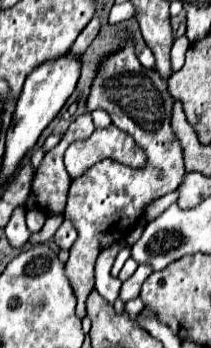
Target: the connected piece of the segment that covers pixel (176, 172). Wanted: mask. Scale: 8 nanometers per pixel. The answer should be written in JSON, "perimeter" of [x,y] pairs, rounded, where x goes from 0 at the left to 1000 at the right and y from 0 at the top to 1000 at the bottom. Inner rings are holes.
{"perimeter":[[[597,112],[588,135],[512,158],[445,216],[408,313],[512,319],[531,353],[626,388],[645,417],[692,440],[692,474],[673,486],[626,486],[588,468],[493,457],[341,520],[303,624],[370,658],[370,687],[341,704],[313,750],[313,796],[360,848],[360,905],[379,917],[408,905],[408,853],[445,825],[445,756],[464,727],[597,681],[626,664],[635,635],[673,618],[682,595],[711,578],[815,555],[872,509],[863,428],[806,365],[815,279],[787,250],[796,244],[768,233],[749,204],[664,187],[626,112]]]}

